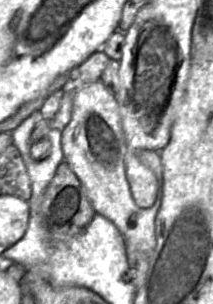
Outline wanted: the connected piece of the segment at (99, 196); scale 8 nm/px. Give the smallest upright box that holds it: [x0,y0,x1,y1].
[61,80,163,255]

